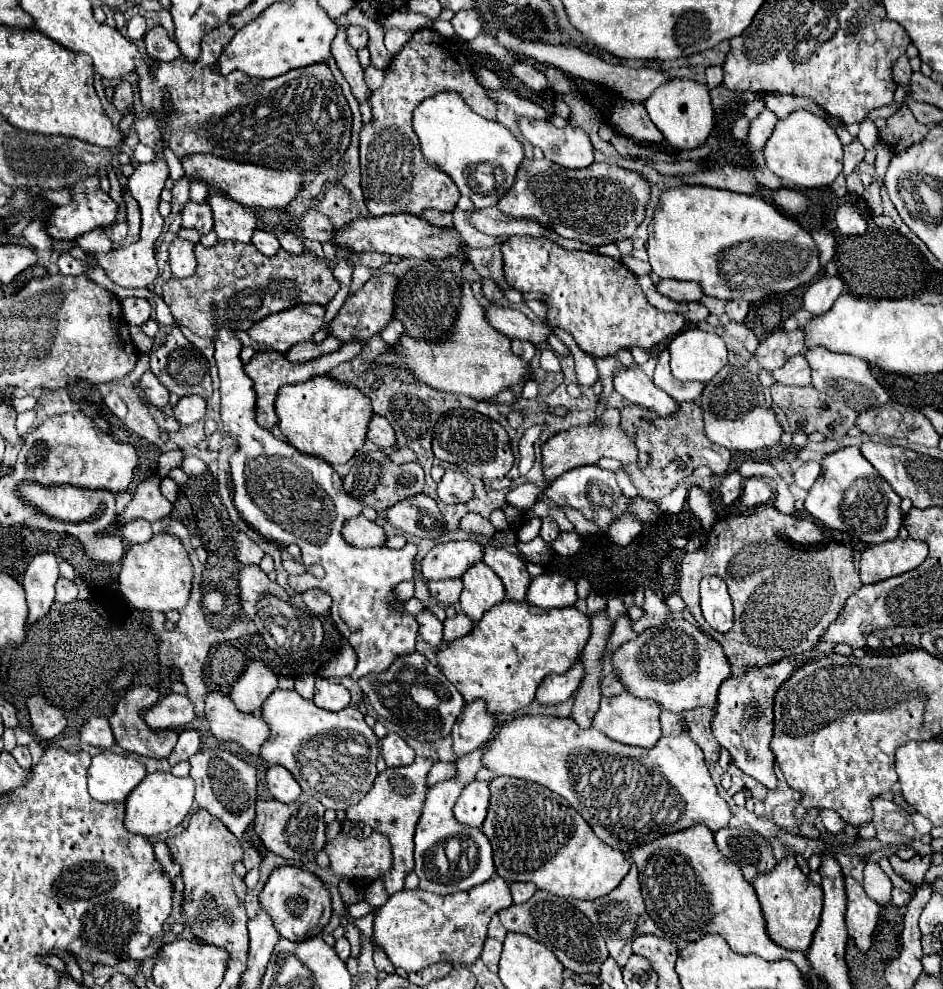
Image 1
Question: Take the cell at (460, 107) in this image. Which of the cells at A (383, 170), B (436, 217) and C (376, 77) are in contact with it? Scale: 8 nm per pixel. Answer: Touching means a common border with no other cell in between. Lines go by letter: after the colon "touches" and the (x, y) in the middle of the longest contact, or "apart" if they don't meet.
A: touches (418, 137)
B: apart
C: apart

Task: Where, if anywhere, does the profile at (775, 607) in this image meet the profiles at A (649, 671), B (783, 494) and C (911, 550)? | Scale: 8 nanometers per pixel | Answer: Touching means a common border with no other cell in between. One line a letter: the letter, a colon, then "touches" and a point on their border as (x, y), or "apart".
A: touches (719, 644)
B: touches (775, 507)
C: touches (860, 578)

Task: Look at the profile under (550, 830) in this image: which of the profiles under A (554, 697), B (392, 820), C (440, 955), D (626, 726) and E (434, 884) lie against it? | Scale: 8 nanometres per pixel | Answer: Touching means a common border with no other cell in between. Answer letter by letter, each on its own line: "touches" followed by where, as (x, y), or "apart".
A: apart
B: apart
C: touches (503, 878)
D: apart
E: touches (491, 847)

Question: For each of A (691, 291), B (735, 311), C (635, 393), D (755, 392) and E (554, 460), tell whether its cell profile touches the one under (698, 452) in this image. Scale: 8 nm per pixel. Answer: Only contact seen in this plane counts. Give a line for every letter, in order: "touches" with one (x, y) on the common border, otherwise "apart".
A: apart
B: apart
C: touches (654, 411)
D: touches (705, 432)
E: touches (628, 435)

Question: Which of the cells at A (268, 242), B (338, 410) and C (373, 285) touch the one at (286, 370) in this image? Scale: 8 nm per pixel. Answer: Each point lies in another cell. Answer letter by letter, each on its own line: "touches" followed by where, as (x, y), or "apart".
A: apart
B: touches (291, 383)
C: touches (353, 341)

